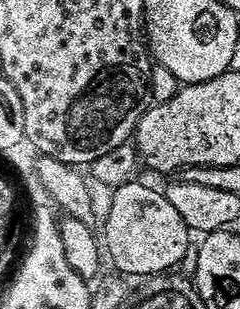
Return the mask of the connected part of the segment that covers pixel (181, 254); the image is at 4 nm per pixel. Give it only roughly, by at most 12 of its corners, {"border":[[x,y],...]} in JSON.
{"border":[[114,189],[110,263],[160,275],[187,256],[193,233],[162,191]]}

